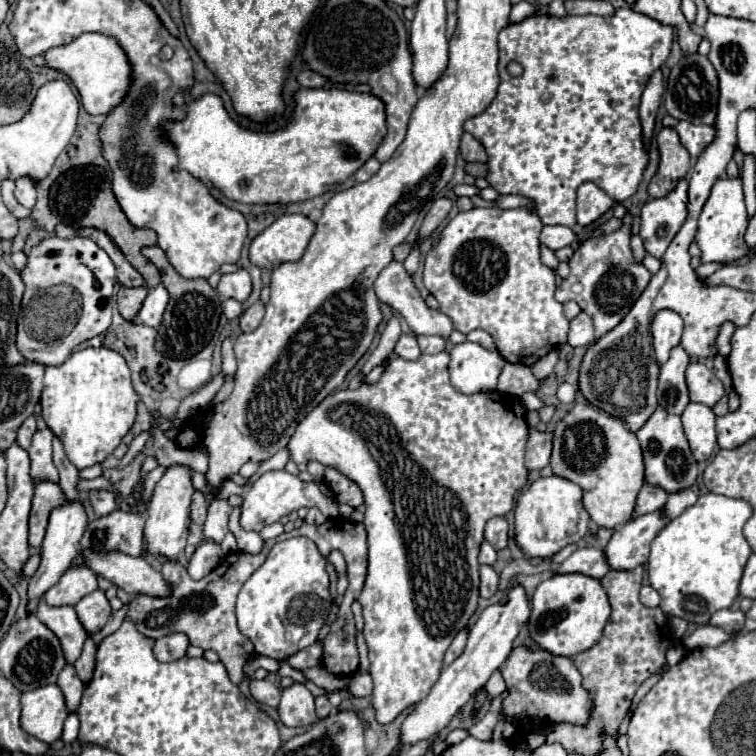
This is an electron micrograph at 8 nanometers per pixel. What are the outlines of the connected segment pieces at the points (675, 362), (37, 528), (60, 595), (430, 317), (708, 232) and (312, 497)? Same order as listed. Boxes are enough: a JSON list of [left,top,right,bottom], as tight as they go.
[[657,346,689,414],[29,482,65,548],[43,566,97,606],[375,260,453,338],[697,178,747,262],[241,470,339,532]]

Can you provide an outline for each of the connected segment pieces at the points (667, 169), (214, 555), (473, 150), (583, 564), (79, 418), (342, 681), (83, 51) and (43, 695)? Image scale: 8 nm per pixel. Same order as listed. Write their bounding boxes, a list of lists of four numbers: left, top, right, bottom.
[[647,128,691,198],[187,540,225,580],[461,132,487,162],[557,546,611,580],[41,346,141,470],[303,666,349,690],[45,34,131,116],[21,684,69,744]]

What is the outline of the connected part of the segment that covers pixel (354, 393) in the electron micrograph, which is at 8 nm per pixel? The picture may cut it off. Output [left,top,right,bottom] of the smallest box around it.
[287,352,529,724]

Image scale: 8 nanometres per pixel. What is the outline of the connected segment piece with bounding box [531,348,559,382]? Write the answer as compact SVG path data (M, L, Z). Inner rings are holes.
M557 348L557 350L551 350L551 352L545 354L543 358L539 358L539 360L531 366L535 378L537 378L539 382L545 382L545 380L553 374L557 360L559 360L559 348Z

